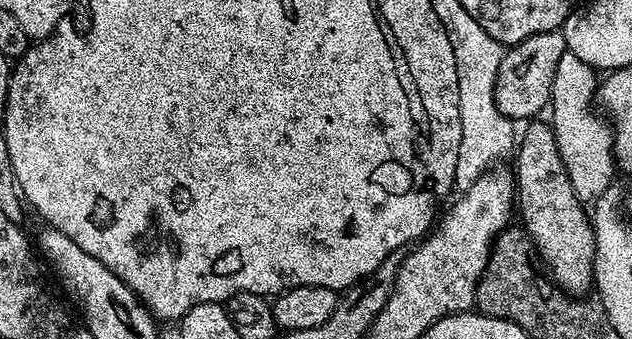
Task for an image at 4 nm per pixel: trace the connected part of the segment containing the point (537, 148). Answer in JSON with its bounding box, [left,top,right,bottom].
[513,119,595,295]

